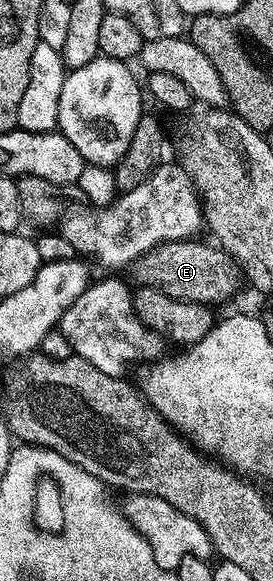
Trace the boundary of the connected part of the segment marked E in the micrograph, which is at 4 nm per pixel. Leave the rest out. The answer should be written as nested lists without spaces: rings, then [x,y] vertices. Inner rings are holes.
[[[200,239],[166,241],[164,245],[145,251],[129,266],[129,273],[135,276],[135,285],[144,289],[159,289],[165,295],[182,301],[192,301],[212,307],[218,301],[227,301],[239,289],[241,273],[231,254],[218,244],[206,245]]]

